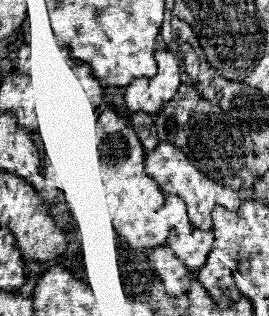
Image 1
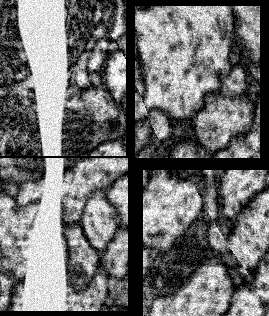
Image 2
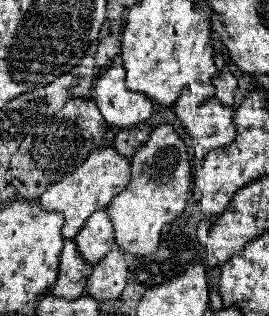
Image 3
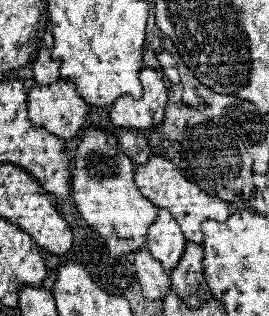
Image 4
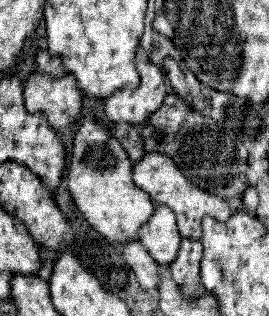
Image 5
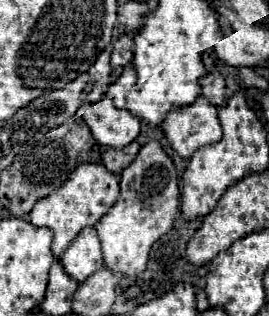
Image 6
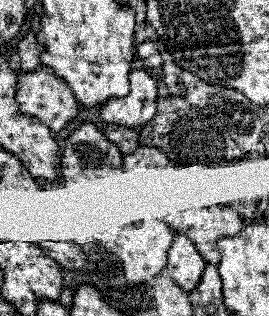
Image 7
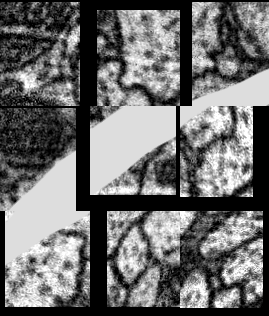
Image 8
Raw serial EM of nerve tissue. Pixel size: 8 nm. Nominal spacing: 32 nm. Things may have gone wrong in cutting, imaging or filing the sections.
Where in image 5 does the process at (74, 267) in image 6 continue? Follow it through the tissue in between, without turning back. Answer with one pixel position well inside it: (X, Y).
(160, 236)

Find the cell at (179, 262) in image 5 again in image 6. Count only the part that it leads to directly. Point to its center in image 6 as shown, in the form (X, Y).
(60, 287)

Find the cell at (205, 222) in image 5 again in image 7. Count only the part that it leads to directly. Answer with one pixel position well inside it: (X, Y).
(268, 286)

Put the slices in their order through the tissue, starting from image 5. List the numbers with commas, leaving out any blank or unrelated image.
5, 1, 2, 4, 8, 7, 3, 6

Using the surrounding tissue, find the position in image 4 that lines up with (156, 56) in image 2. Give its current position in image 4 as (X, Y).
(127, 40)

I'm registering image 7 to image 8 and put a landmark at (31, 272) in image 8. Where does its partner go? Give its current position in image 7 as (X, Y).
(262, 286)

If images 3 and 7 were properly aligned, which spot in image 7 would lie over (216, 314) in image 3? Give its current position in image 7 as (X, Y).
(67, 315)

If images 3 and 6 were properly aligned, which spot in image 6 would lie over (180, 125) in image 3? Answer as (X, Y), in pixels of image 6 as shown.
(169, 141)

